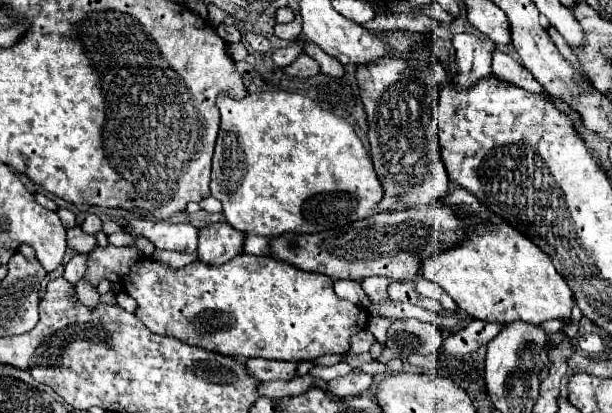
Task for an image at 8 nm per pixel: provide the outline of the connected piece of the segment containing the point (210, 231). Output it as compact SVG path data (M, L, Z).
M208 223L200 229L198 259L206 265L222 265L242 253L246 235L228 223Z

